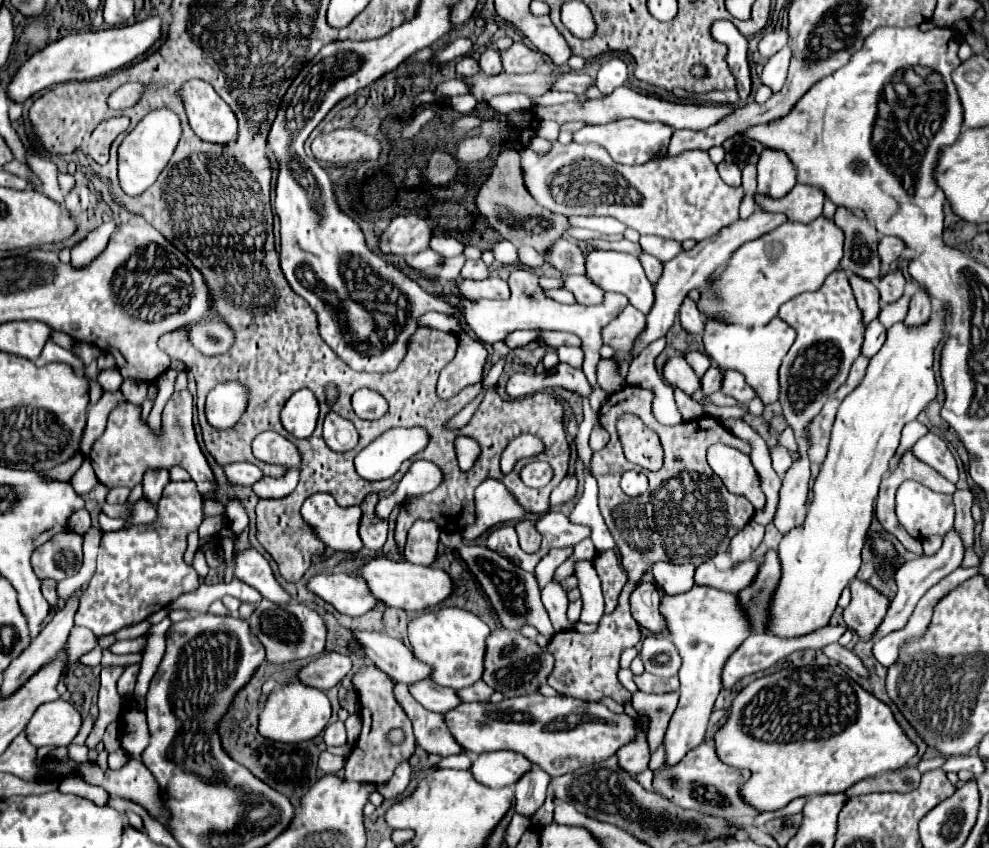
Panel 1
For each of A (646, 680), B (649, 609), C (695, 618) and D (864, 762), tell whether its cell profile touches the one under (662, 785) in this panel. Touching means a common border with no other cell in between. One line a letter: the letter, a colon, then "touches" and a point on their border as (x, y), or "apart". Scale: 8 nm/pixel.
A: apart
B: apart
C: touches (683, 757)
D: touches (733, 766)

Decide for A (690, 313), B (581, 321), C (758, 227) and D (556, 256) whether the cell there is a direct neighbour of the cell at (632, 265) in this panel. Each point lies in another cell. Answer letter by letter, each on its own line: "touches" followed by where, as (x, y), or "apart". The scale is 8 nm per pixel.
A: apart
B: touches (620, 293)
C: touches (653, 301)
D: touches (584, 262)

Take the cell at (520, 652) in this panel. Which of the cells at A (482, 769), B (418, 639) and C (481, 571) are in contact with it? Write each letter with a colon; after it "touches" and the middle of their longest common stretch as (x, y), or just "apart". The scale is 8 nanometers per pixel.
A: apart
B: touches (484, 653)
C: touches (508, 628)

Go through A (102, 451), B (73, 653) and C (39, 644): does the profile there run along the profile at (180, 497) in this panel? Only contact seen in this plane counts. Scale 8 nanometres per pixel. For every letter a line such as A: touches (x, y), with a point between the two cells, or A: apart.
A: touches (197, 488)
B: touches (87, 628)
C: touches (77, 607)

